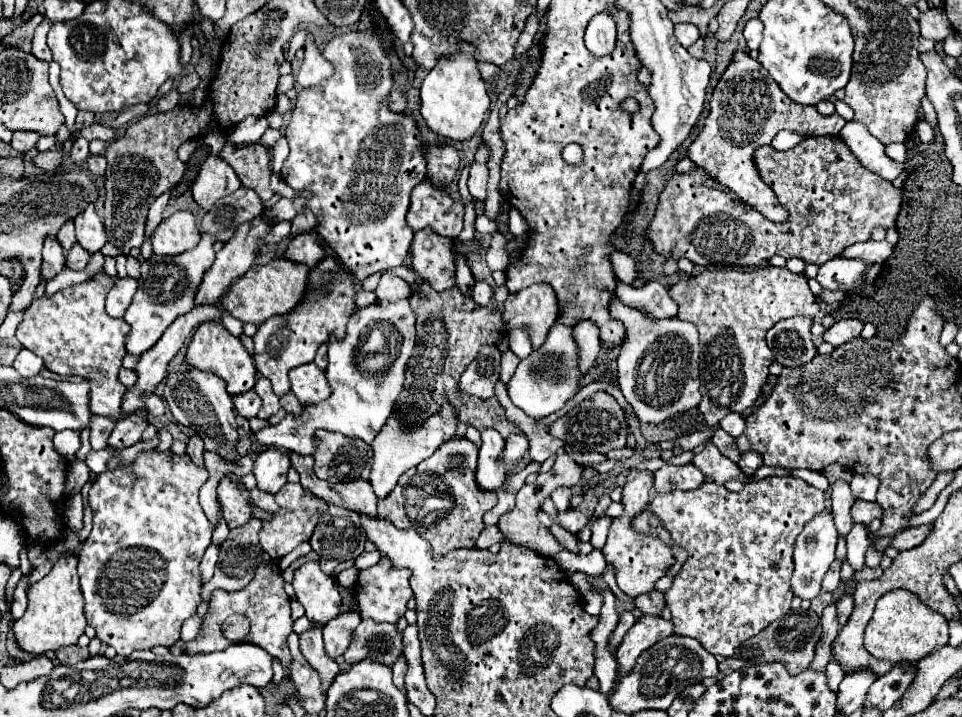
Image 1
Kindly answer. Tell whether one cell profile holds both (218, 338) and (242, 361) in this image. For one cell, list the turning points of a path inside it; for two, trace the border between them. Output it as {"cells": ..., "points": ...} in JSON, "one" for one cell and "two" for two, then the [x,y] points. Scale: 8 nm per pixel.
{"cells":"one","points":[[235,346]]}

